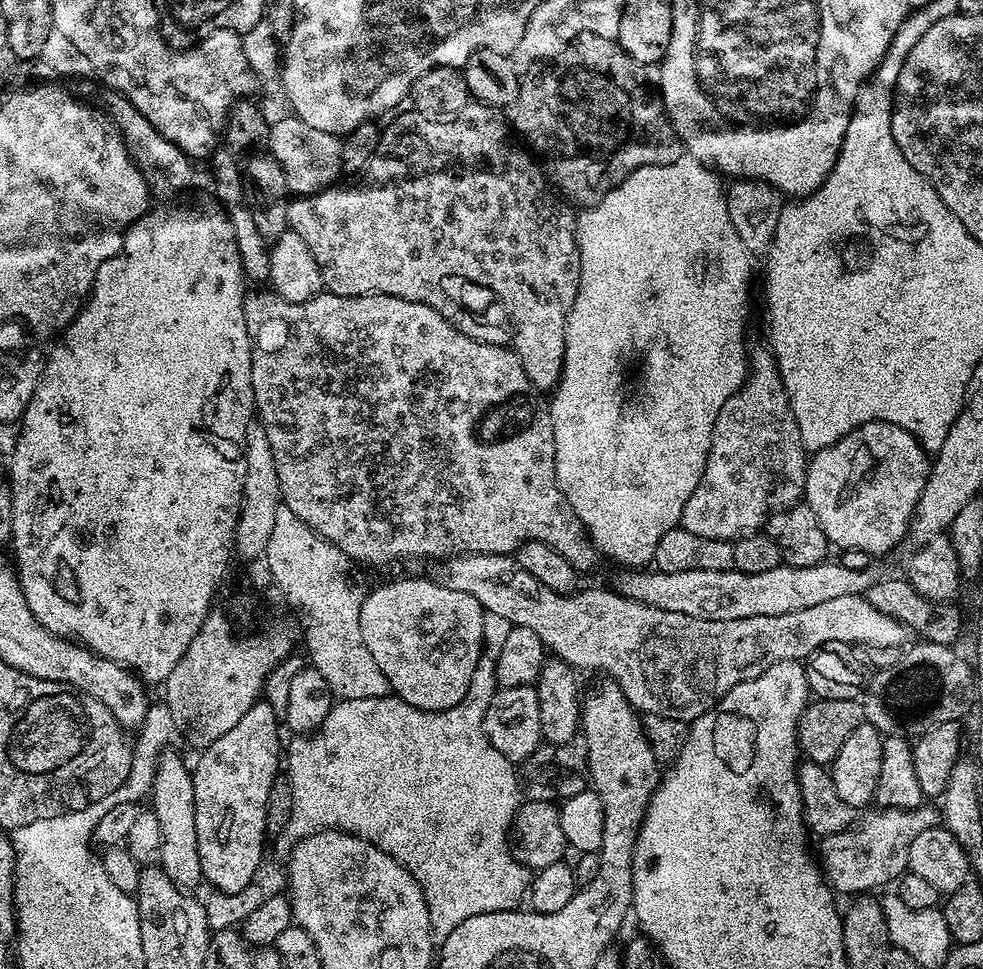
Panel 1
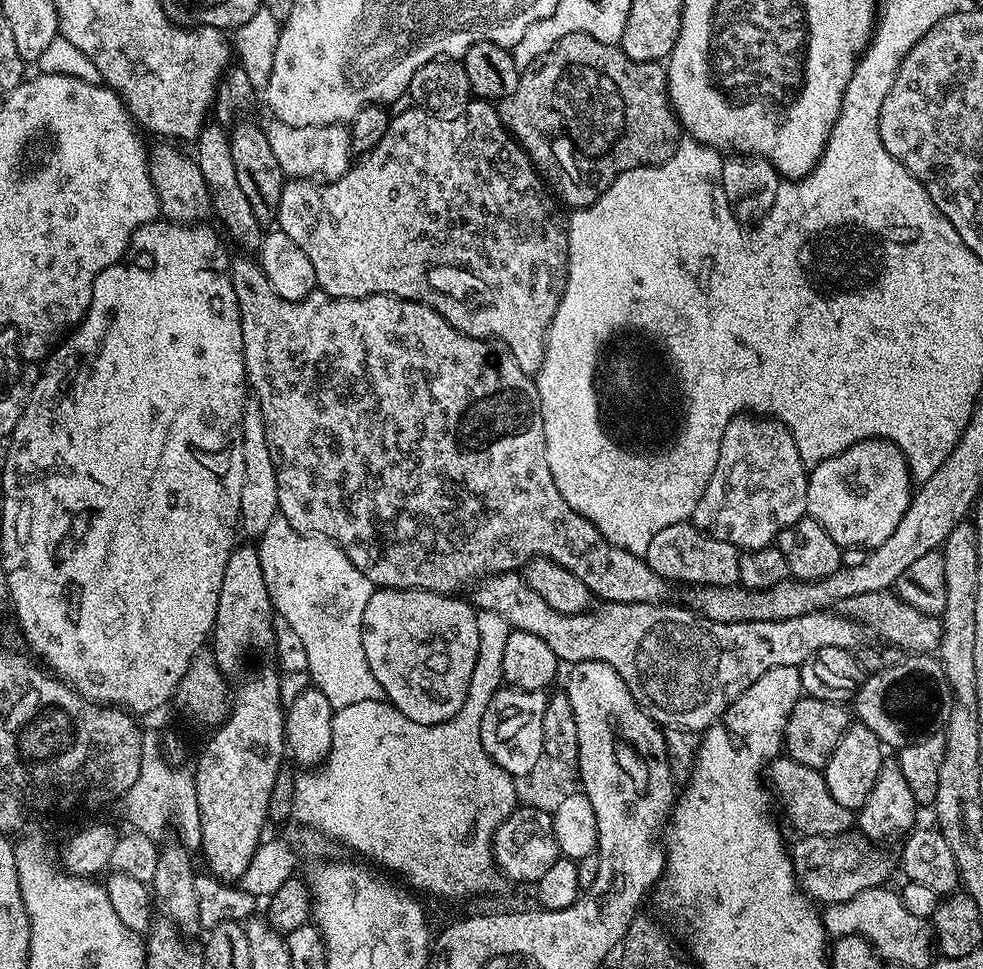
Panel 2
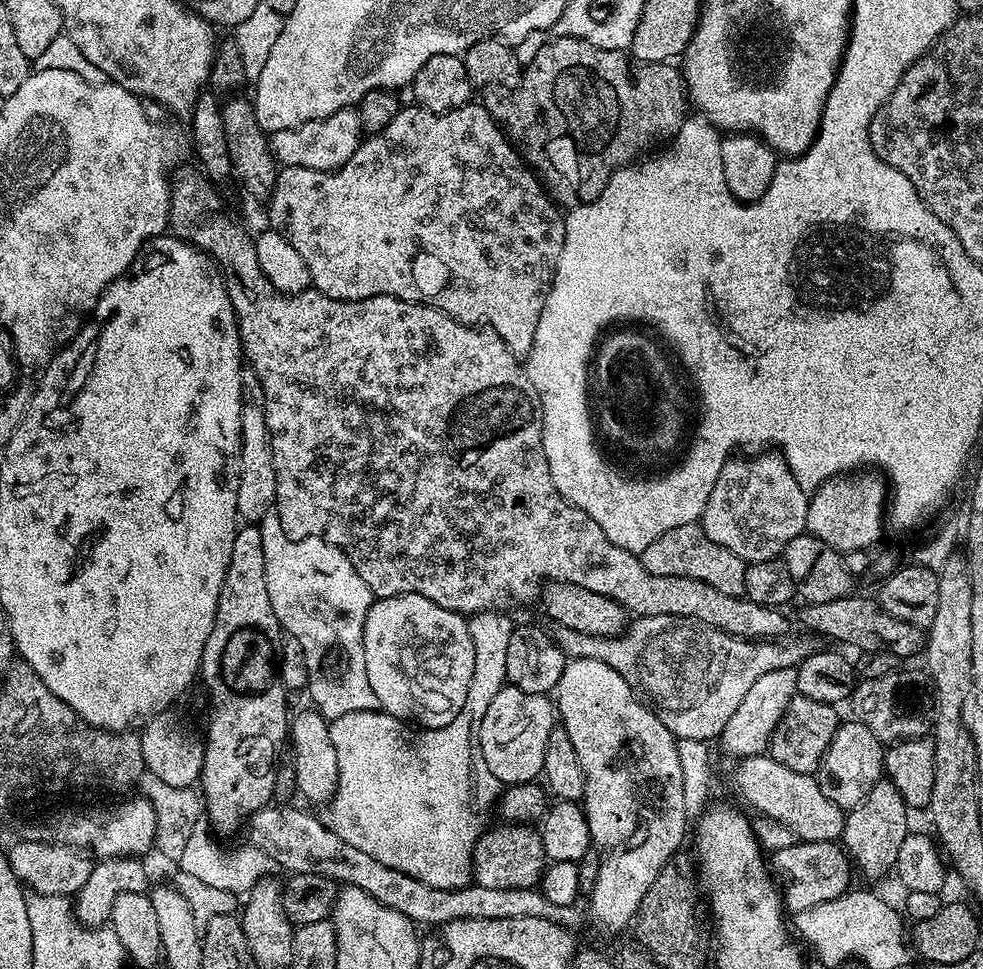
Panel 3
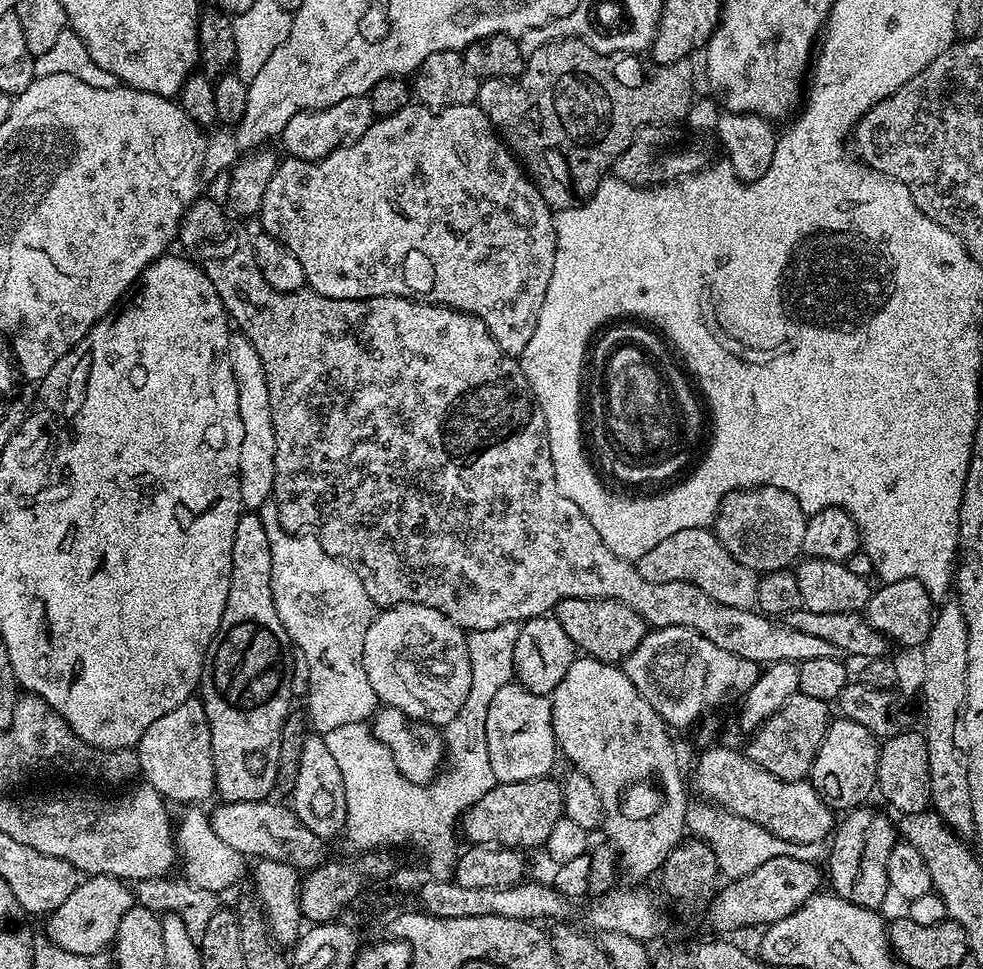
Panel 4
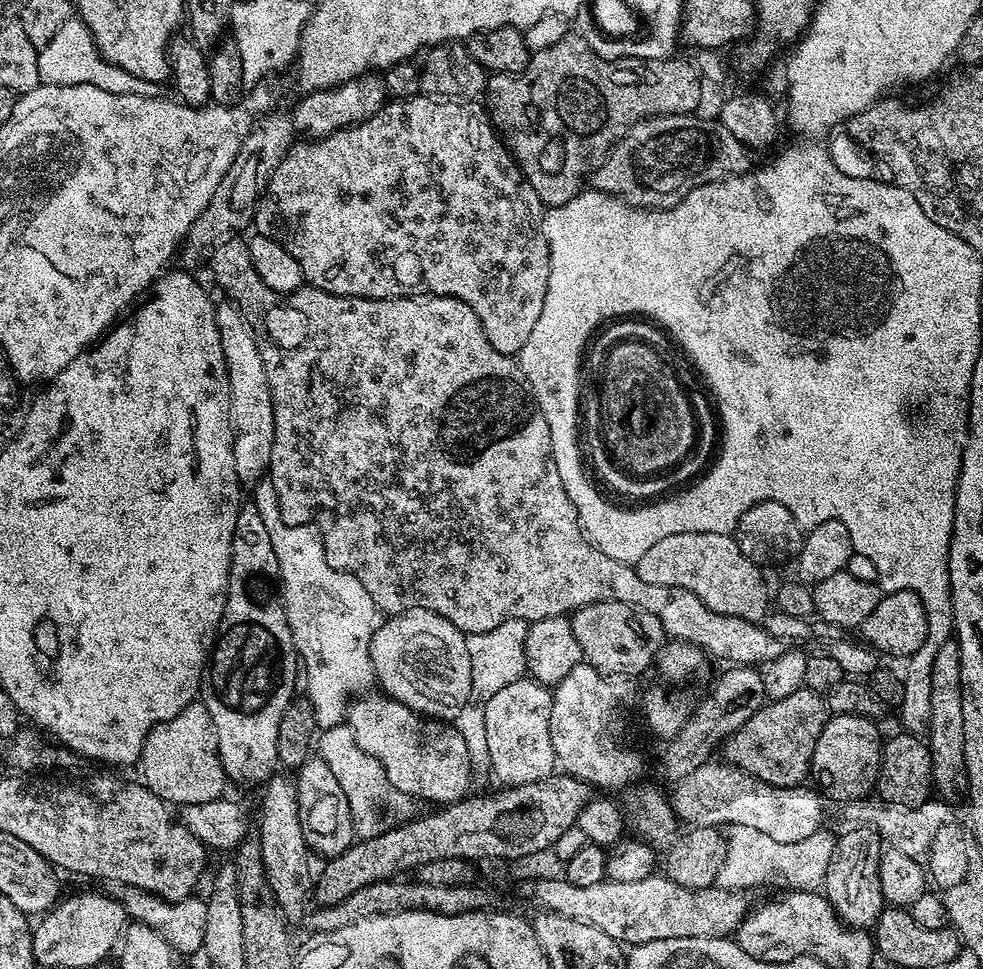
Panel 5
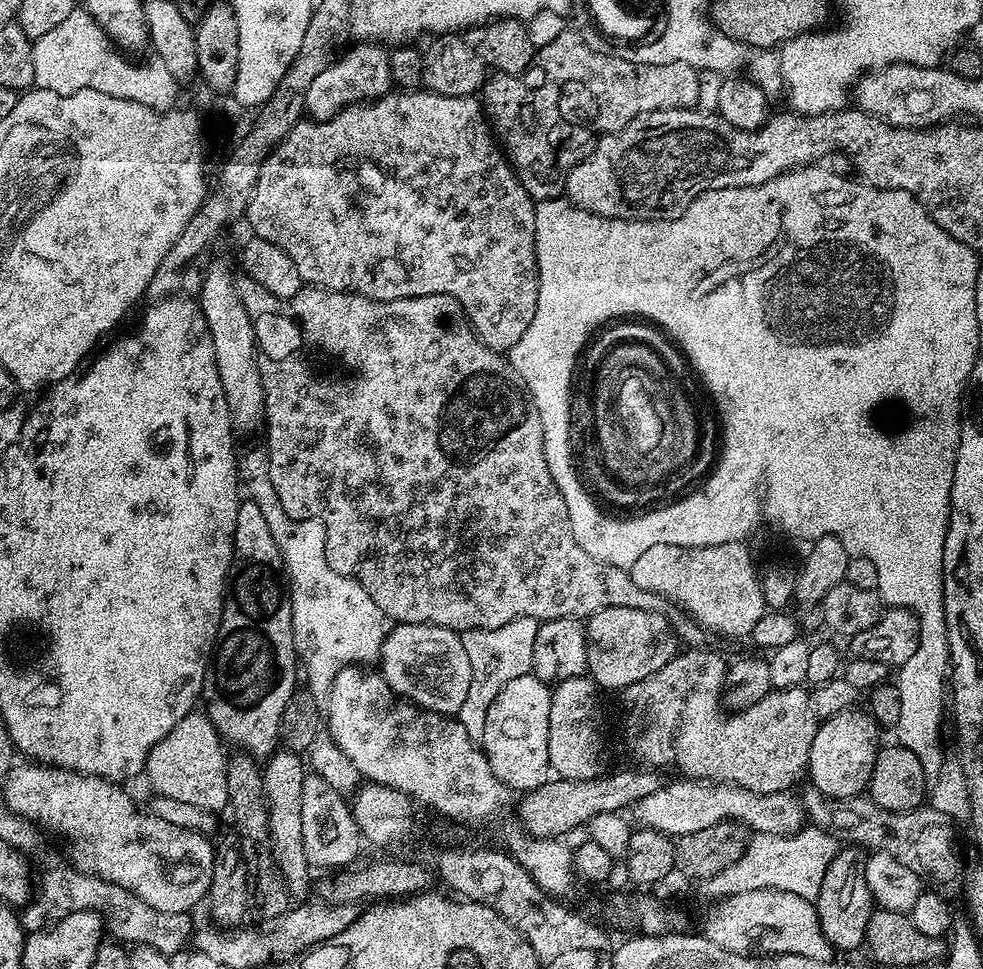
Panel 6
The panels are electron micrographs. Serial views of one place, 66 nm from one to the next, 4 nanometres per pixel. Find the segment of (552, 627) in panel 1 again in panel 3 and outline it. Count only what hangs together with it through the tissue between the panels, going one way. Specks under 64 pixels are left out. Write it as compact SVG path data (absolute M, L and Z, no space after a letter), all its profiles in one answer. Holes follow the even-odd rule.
M636 616L619 634L591 636L578 630L557 627L556 644L568 658L594 658L606 662L636 691L637 696L652 709L652 713L682 740L703 740L723 737L726 722L746 698L746 693L762 674L774 670L795 668L810 651L804 640L780 638L777 640L744 640L741 636L726 634L721 628L704 624L701 620L681 616Z

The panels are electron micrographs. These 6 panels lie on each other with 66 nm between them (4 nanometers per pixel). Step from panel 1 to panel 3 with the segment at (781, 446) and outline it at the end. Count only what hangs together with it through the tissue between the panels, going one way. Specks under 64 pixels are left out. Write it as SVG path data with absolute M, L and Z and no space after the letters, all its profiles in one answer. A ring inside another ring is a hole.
M764 450L744 458L748 460L736 459L730 458L722 466L698 523L710 542L726 546L747 565L783 557L786 546L805 535L809 493L798 486L798 478L779 451Z

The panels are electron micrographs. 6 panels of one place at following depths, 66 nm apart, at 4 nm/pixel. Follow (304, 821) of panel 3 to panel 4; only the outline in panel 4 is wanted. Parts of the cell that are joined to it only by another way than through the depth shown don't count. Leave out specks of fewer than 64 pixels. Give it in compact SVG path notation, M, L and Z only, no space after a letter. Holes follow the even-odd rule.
M271 799L217 803L217 808L210 812L214 833L245 858L278 860L293 864L297 870L311 870L323 864L329 855L329 845L306 827L287 803L272 803Z

